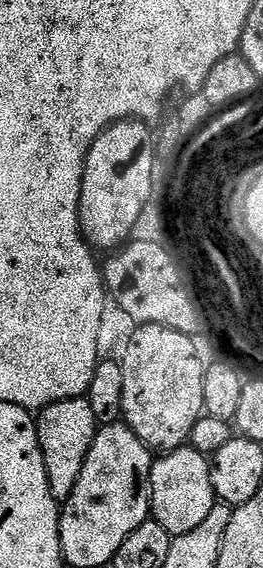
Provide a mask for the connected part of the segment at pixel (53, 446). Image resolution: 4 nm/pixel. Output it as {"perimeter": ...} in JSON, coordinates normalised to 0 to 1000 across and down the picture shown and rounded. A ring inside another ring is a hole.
{"perimeter":[[[338,701],[213,706],[198,713],[141,725],[144,775],[167,805],[167,819],[183,833],[183,854],[198,861],[198,875],[247,882],[274,861],[289,861],[289,847],[304,847],[304,826],[319,826],[319,812],[335,805],[335,790],[350,790],[350,776],[369,769],[380,746],[350,727]]]}

